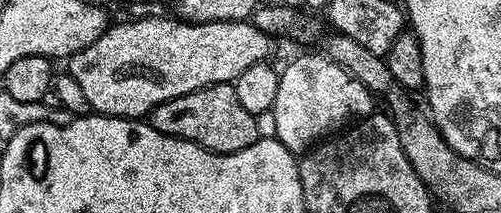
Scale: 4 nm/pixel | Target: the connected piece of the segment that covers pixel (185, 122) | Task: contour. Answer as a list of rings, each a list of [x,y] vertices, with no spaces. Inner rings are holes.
[[[232,84],[203,87],[181,98],[159,103],[148,115],[147,121],[155,131],[168,137],[181,137],[184,141],[193,141],[210,153],[243,151],[243,147],[251,147],[251,143],[259,139],[256,116],[242,107]]]

